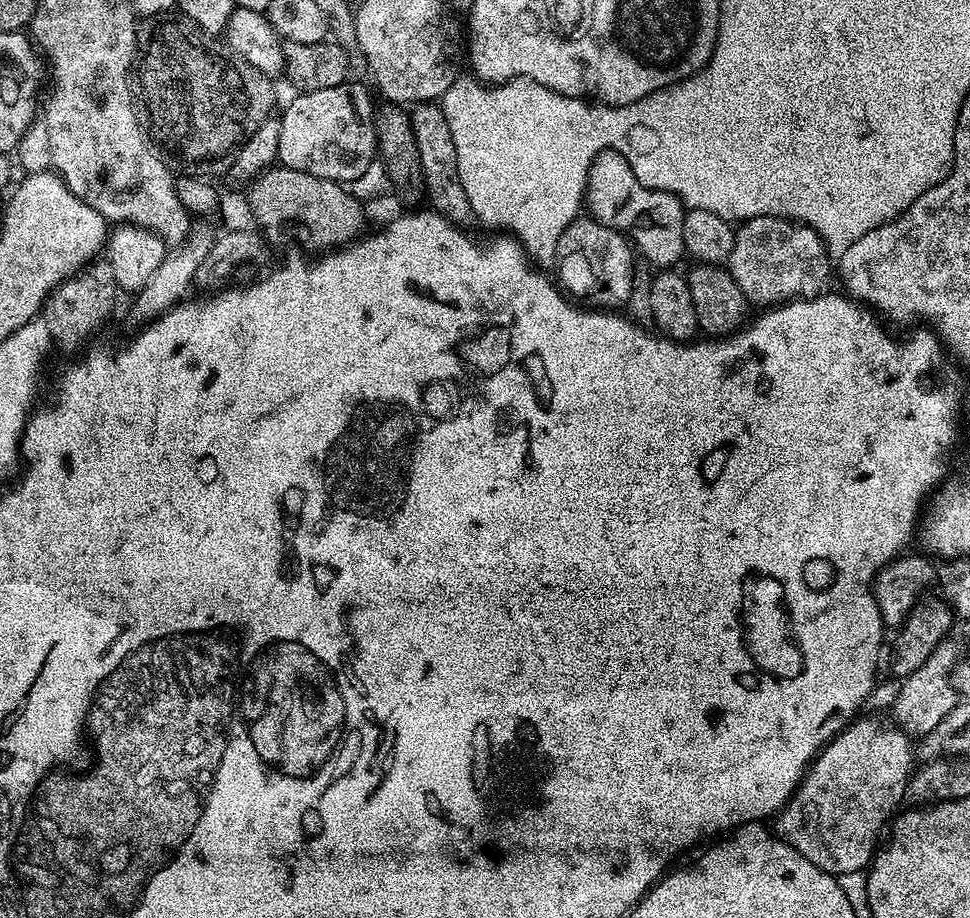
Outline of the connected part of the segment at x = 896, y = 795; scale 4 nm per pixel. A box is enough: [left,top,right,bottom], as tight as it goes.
[774,717,914,876]

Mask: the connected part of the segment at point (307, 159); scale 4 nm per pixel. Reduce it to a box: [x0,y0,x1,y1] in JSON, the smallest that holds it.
[278,82,378,186]

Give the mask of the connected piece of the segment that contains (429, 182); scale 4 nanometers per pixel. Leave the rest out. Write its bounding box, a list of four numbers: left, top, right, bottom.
[409,102,474,226]

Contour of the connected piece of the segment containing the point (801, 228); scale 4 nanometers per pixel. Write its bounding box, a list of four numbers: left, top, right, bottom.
[726,216,829,306]

